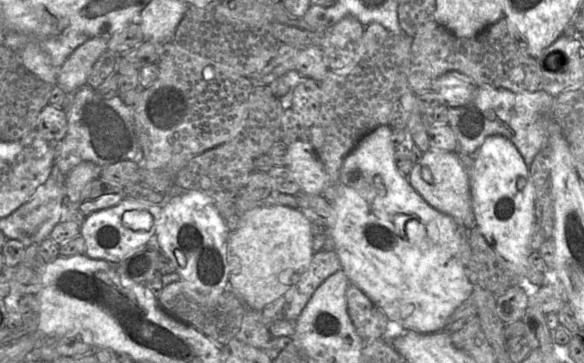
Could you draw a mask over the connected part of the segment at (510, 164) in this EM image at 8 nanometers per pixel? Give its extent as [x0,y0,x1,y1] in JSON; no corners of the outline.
[470,136,543,286]

